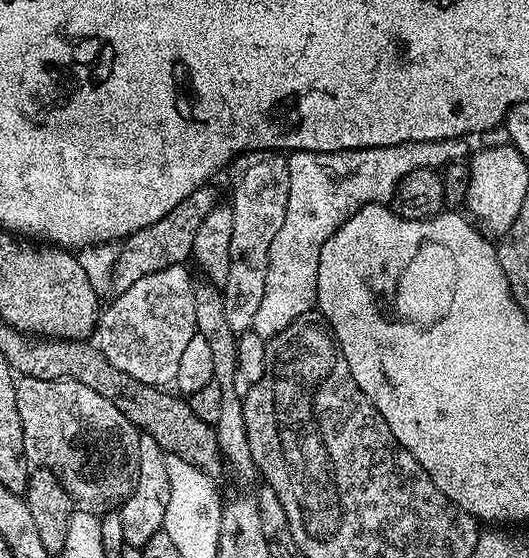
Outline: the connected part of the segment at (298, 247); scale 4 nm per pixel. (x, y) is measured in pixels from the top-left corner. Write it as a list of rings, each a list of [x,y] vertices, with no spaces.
[[[447,138],[444,141],[406,141],[397,146],[382,148],[358,148],[338,152],[306,152],[294,150],[287,155],[289,170],[289,195],[286,203],[286,216],[282,228],[274,237],[269,248],[269,264],[266,272],[265,296],[259,305],[260,314],[255,313],[251,331],[265,340],[278,336],[291,322],[311,315],[316,305],[316,281],[318,280],[318,260],[326,240],[342,228],[342,224],[363,206],[384,204],[395,195],[396,184],[410,176],[410,172],[425,169],[441,169],[451,163],[465,161],[472,152],[469,142],[463,138]]]

